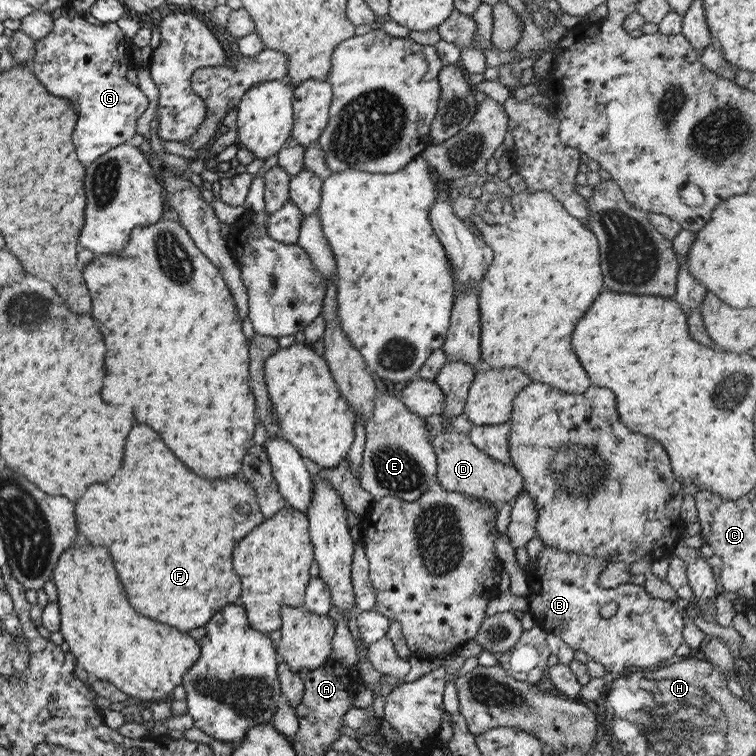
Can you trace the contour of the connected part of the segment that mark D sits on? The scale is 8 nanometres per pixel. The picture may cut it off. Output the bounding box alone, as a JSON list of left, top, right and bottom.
[430,430,523,506]

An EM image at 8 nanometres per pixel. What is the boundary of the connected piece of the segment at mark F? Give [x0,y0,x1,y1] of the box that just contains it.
[73,426,264,633]

